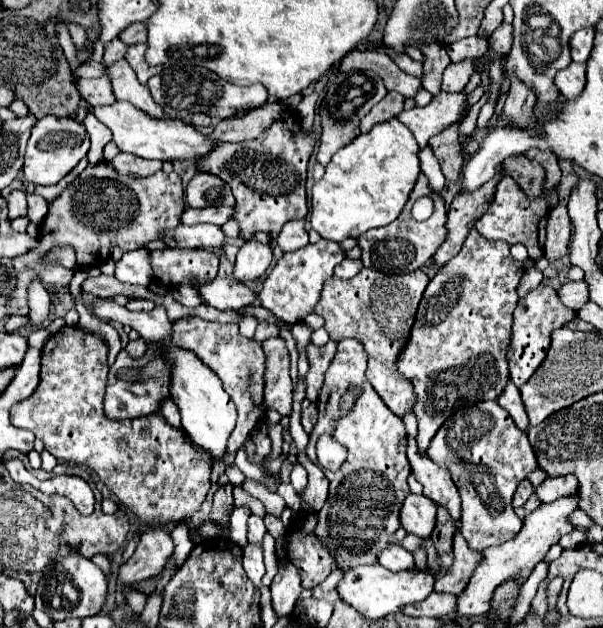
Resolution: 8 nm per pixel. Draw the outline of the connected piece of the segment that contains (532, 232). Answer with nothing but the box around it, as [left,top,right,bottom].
[476,176,550,260]

